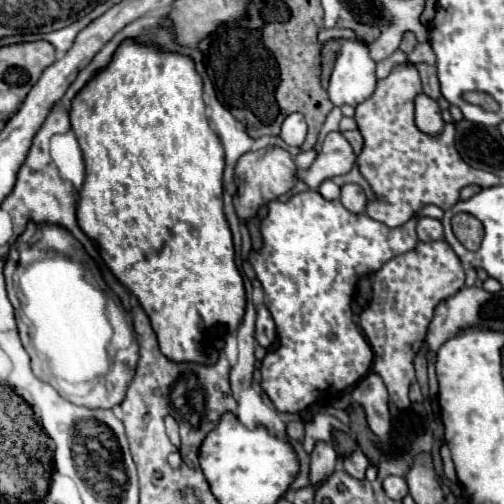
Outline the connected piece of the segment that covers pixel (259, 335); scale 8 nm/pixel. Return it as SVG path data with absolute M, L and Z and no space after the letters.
M259 303L257 305L257 327L255 327L255 339L261 347L269 347L275 341L275 323L269 313L269 309Z

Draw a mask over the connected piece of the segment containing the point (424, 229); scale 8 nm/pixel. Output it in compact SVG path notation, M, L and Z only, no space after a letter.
M421 221L419 223L419 239L421 241L439 241L443 239L443 225L439 221Z

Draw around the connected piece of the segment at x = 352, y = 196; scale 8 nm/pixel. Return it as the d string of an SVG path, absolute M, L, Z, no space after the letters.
M347 183L341 187L341 197L339 201L349 209L349 211L355 211L355 213L363 213L365 207L367 207L367 197L363 193L363 189L355 183Z

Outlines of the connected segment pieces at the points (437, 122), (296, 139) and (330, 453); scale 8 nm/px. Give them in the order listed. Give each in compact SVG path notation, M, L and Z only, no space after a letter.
M419 95L415 99L415 125L425 135L439 135L443 131L443 119L441 109L437 101L433 101L427 95Z
M291 113L285 117L283 125L281 125L281 133L279 137L287 143L287 145L301 145L305 141L307 135L307 123L303 119L301 113Z
M319 441L311 451L311 483L321 485L333 471L337 463L337 453L333 445Z

